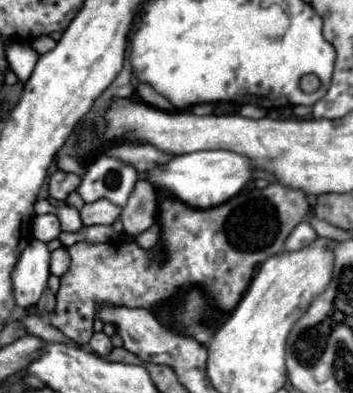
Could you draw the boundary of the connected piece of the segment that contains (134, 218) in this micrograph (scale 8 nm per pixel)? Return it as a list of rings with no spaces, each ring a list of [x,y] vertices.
[[[137,181],[121,215],[125,233],[137,237],[155,223],[155,217],[157,217],[157,199],[153,185],[149,181]]]

